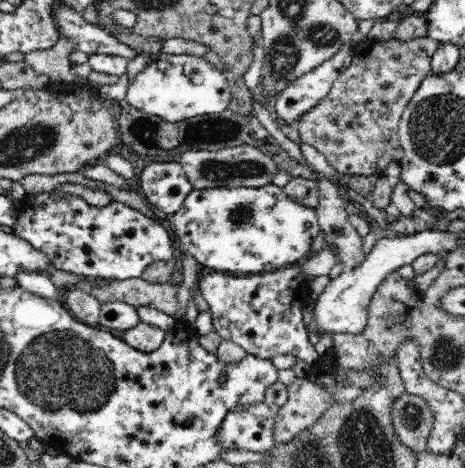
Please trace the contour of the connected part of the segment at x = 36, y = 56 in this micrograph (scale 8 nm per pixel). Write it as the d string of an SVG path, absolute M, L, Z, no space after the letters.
M60 38L51 48L24 53L23 62L29 65L37 75L51 82L70 85L75 77L71 70L69 54L75 45L66 38Z

